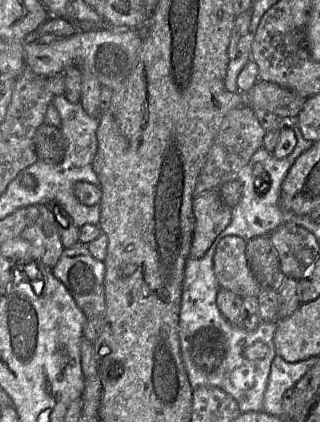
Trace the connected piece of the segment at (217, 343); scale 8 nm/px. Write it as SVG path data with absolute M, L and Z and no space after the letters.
M215 328L200 329L192 340L194 363L205 372L212 372L225 353L225 339Z

